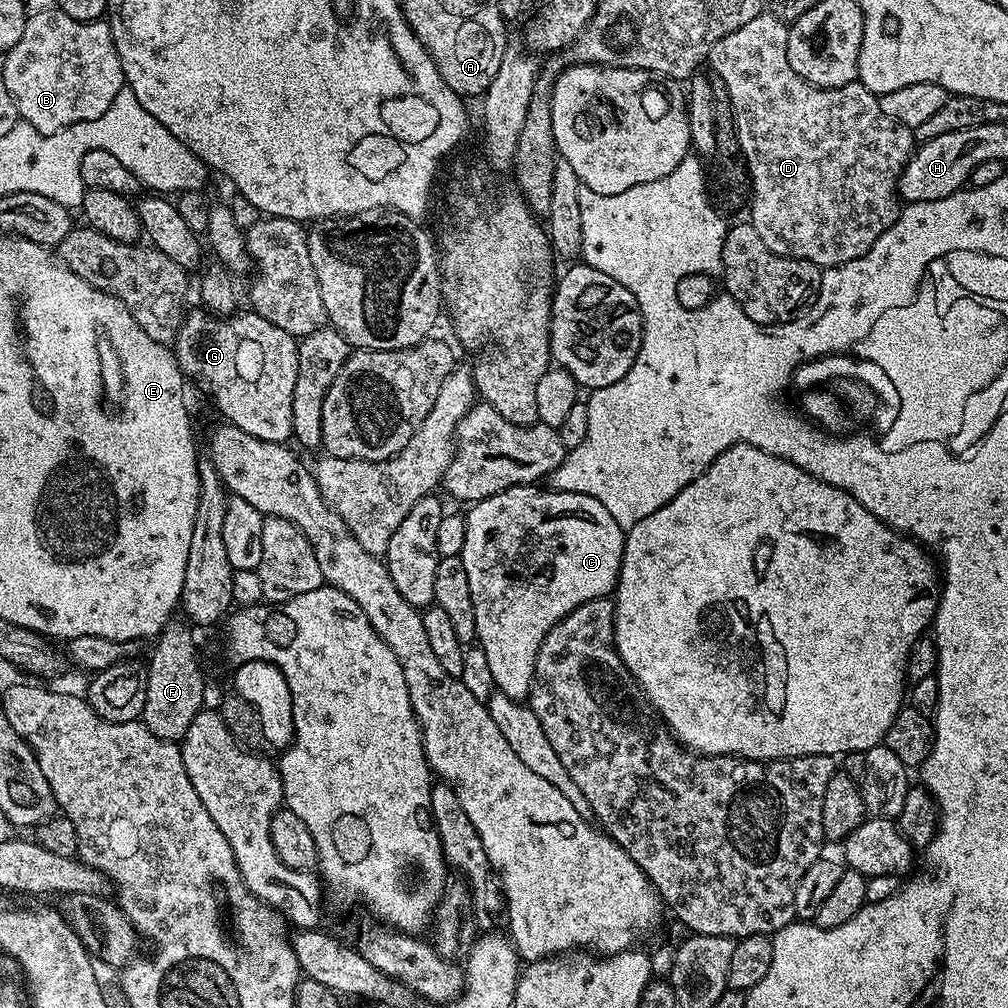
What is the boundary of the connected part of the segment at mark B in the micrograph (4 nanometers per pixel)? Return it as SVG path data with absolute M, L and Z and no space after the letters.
M55 6L44 8L33 16L31 13L25 19L22 38L18 38L10 51L3 53L2 60L2 79L6 82L6 90L10 90L10 94L16 99L21 121L34 126L34 130L44 136L60 132L78 122L102 118L106 110L110 110L114 98L118 98L120 91L126 87L122 62L114 46L112 26L107 19L75 20Z

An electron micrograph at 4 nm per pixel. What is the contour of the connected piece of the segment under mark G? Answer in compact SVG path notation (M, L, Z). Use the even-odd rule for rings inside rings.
M251 310L237 311L221 319L221 324L215 324L207 311L199 311L189 311L176 333L174 351L181 372L208 388L217 410L224 415L221 417L238 430L275 444L291 441L297 337Z

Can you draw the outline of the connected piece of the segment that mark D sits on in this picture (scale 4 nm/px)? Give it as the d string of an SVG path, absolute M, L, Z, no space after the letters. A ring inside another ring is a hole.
M761 14L750 18L750 22L746 22L746 26L738 26L738 30L718 38L718 42L712 44L712 49L709 50L706 60L707 63L712 63L712 68L716 71L717 76L715 79L717 81L720 79L724 83L724 88L728 91L728 100L732 103L730 112L732 120L736 123L735 139L740 147L743 167L744 164L748 167L748 176L752 179L750 222L754 226L754 230L758 230L758 238L762 238L762 242L766 242L766 246L774 254L809 260L817 264L821 270L833 268L866 254L866 250L870 250L870 246L874 246L877 238L896 220L902 207L901 201L898 199L898 181L908 157L914 151L914 132L904 124L894 122L894 118L886 118L886 114L882 114L880 97L870 90L866 90L866 86L862 86L859 82L853 82L841 88L819 88L806 82L798 74L794 74L794 66L790 66L788 57L789 25L779 15L768 15Z

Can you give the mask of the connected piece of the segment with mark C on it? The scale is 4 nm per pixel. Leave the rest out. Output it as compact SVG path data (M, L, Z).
M519 484L513 488L502 490L485 500L475 501L472 508L464 516L464 545L460 551L462 566L466 566L466 578L470 582L470 598L474 598L474 622L476 623L476 640L484 651L484 664L492 675L495 691L506 694L511 700L523 701L532 691L532 679L534 678L534 666L538 658L538 650L542 646L542 638L558 621L566 618L578 606L582 606L587 600L602 600L611 597L616 591L616 583L620 577L622 566L622 554L624 553L625 529L614 522L612 515L607 512L606 506L586 494L574 494L573 492L558 492L549 490L544 486L531 484Z

